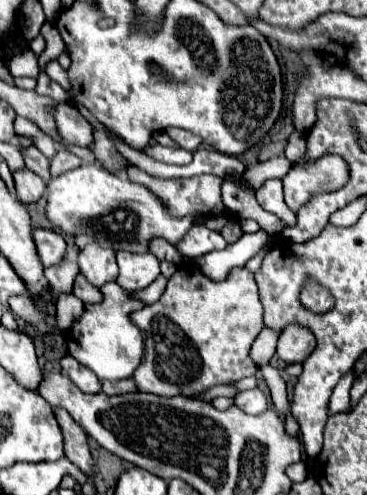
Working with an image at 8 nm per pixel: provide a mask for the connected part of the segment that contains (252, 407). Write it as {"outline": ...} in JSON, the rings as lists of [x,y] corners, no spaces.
{"outline":[[[259,388],[237,392],[237,396],[233,398],[233,402],[235,402],[235,406],[239,406],[247,414],[261,414],[261,412],[267,410],[265,394]]]}

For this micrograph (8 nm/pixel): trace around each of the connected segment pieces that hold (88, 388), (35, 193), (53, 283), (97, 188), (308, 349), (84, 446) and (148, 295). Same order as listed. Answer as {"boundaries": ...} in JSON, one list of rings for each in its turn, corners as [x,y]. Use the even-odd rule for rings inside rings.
{"boundaries":[[[[71,354],[63,356],[61,358],[61,372],[65,376],[71,378],[71,382],[81,390],[81,392],[89,392],[89,394],[95,394],[95,392],[101,392],[101,382],[99,378],[95,376],[93,370],[87,370],[87,366],[83,366],[81,362],[73,360]]],[[[17,170],[13,172],[15,178],[15,188],[17,188],[17,196],[21,202],[29,204],[29,202],[37,202],[43,192],[45,192],[45,182],[43,178],[39,178],[35,172],[31,170]]],[[[63,260],[61,264],[57,266],[49,266],[45,270],[45,278],[49,282],[49,294],[53,296],[51,300],[55,302],[61,294],[71,294],[73,290],[73,282],[75,282],[75,276],[79,274],[79,266],[69,262],[69,260]]],[[[81,164],[75,170],[69,170],[57,178],[51,178],[47,182],[47,188],[49,188],[47,208],[45,208],[47,220],[67,236],[89,234],[101,246],[113,248],[115,244],[121,244],[121,242],[129,242],[129,244],[131,242],[149,242],[153,238],[165,238],[169,244],[177,244],[193,224],[203,224],[203,218],[195,218],[195,216],[173,218],[145,186],[131,184],[125,176],[111,174],[97,164]]],[[[287,326],[279,334],[277,354],[287,364],[301,364],[315,350],[315,336],[303,326]]],[[[53,408],[55,418],[63,430],[63,438],[65,438],[65,456],[79,466],[85,474],[91,476],[93,470],[93,460],[91,460],[91,452],[89,452],[89,444],[87,444],[87,434],[83,432],[83,428],[69,416],[69,412],[65,412],[63,408]]],[[[159,274],[159,278],[149,288],[143,288],[141,292],[135,292],[133,298],[137,298],[137,300],[143,298],[143,304],[153,304],[155,300],[159,300],[165,286],[167,286],[167,278],[163,278],[163,274]]]]}

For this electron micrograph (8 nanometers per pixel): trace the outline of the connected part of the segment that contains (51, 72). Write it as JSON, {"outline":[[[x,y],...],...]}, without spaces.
{"outline":[[[55,60],[47,64],[45,72],[47,72],[47,76],[49,76],[49,78],[53,78],[55,82],[59,82],[59,84],[61,84],[61,86],[63,86],[65,90],[69,88],[69,80],[67,80],[67,72],[65,72],[65,70],[63,70],[63,68],[61,68],[61,66],[59,66],[59,64],[55,62]]]}

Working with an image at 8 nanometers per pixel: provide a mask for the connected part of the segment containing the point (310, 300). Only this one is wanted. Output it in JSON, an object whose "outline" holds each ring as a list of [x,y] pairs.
{"outline":[[[311,280],[311,284],[305,284],[301,290],[301,304],[313,312],[325,312],[333,306],[333,298],[327,290],[323,290],[319,284]]]}

